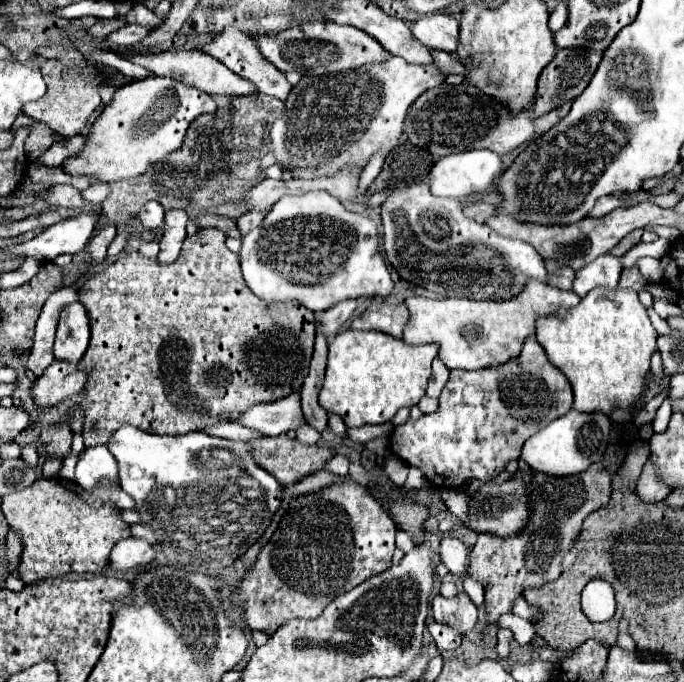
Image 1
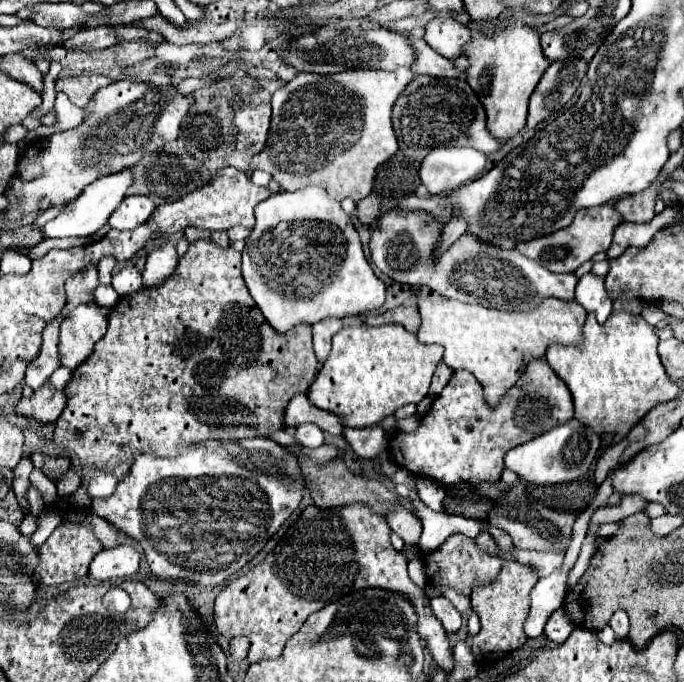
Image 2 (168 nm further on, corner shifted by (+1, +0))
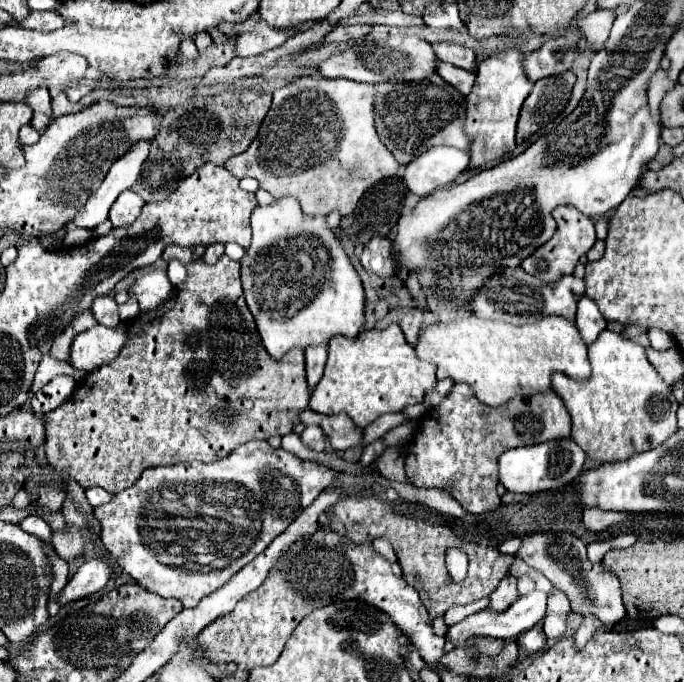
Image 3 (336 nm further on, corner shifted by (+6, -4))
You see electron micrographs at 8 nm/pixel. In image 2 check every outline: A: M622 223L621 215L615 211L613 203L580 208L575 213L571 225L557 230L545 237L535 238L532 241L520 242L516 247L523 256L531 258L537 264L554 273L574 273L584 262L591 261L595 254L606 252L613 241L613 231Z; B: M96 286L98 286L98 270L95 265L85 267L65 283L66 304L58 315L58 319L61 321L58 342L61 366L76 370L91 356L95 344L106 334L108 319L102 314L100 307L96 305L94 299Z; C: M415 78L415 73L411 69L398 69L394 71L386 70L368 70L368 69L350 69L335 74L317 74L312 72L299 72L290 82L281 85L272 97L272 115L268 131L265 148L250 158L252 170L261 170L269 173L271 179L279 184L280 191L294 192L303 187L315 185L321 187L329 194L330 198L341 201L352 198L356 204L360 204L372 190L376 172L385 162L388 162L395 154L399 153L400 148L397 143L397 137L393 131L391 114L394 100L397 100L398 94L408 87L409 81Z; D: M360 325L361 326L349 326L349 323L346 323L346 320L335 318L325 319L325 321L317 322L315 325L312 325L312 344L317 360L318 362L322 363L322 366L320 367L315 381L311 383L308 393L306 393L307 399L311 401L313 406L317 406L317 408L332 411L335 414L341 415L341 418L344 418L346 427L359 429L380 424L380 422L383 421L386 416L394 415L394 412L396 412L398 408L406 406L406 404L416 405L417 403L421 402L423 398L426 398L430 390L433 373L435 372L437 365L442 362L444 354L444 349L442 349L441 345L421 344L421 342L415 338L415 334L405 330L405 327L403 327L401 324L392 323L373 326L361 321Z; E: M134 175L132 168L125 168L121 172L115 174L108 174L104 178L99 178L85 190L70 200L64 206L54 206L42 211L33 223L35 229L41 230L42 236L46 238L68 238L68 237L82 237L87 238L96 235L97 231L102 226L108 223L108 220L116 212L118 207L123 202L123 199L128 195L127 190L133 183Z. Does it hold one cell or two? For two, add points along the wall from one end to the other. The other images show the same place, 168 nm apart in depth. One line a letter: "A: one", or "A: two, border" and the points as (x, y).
A: one
B: two, border (95, 304), (82, 303), (61, 321)
C: one
D: two, border (345, 322), (332, 336), (331, 349), (323, 363)
E: two, border (65, 205), (55, 217), (40, 229)

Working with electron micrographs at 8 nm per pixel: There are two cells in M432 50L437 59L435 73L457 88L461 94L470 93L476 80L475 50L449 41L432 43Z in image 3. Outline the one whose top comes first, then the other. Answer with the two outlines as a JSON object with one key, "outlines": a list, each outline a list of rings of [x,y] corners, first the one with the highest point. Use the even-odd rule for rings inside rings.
{"outlines":[[[[442,41],[432,43],[432,50],[437,61],[446,62],[464,70],[477,70],[477,64],[475,63],[477,53],[472,47]]],[[[437,61],[435,73],[439,74],[440,78],[443,78],[445,82],[449,82],[461,94],[465,95],[471,92],[476,80],[475,71],[457,68],[457,66],[441,61]]]]}

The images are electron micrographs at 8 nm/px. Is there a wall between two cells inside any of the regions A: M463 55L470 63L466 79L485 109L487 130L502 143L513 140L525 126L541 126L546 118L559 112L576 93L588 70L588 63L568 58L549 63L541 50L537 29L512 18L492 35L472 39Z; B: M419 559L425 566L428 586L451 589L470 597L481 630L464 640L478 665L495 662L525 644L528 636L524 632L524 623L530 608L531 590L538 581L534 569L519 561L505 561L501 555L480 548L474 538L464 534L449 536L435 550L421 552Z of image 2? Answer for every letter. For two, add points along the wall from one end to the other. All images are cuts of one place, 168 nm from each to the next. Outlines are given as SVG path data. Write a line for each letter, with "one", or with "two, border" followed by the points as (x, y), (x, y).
A: two, border (550, 63), (530, 94), (527, 104), (526, 125)
B: two, border (505, 561), (495, 579), (488, 583), (475, 585), (470, 596)

